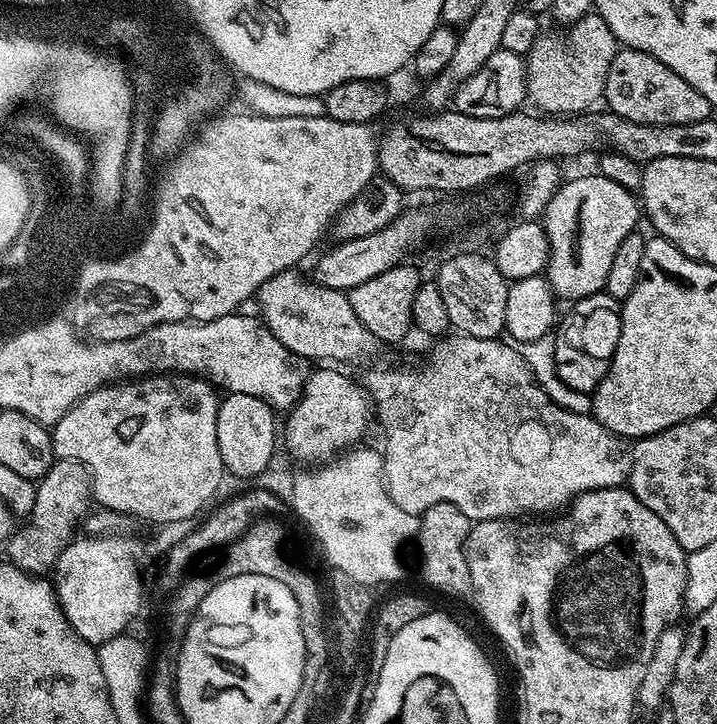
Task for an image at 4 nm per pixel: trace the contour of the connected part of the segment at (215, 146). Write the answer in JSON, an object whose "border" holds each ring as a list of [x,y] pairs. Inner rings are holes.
{"border":[[[322,115],[315,120],[290,120],[288,118],[266,117],[264,120],[229,119],[213,121],[211,118],[205,120],[208,129],[199,130],[200,142],[192,148],[181,149],[172,160],[168,173],[163,173],[164,196],[160,196],[160,216],[156,216],[156,232],[148,236],[148,244],[136,252],[136,256],[128,256],[128,260],[120,260],[120,264],[92,264],[88,272],[84,272],[84,280],[80,280],[80,290],[88,299],[95,299],[97,294],[106,294],[106,298],[122,298],[128,296],[126,302],[132,300],[136,304],[136,298],[140,298],[138,306],[148,306],[146,310],[136,310],[134,316],[138,316],[142,322],[146,322],[147,328],[154,324],[165,324],[166,322],[178,322],[179,320],[213,320],[223,316],[231,316],[239,309],[242,302],[253,299],[259,293],[260,288],[274,274],[287,272],[297,267],[296,263],[323,238],[324,232],[329,231],[330,225],[337,214],[358,194],[368,189],[378,176],[378,136],[367,124],[351,124],[350,122],[338,122],[332,120],[328,115]]]}

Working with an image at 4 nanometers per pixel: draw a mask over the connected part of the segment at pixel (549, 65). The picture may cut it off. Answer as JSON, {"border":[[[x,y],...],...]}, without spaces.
{"border":[[[595,14],[576,20],[565,32],[568,32],[565,36],[540,35],[526,57],[527,99],[531,103],[533,100],[544,114],[584,114],[591,109],[588,108],[591,104],[599,105],[610,62],[614,62],[618,50],[618,41],[610,26]]]}

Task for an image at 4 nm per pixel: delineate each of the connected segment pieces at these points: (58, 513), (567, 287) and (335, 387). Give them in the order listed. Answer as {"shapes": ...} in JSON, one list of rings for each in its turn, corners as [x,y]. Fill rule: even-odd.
{"shapes":[[[[57,459],[48,469],[43,479],[37,483],[34,510],[28,517],[28,523],[30,524],[22,530],[17,529],[6,542],[9,563],[31,575],[47,575],[55,567],[58,554],[73,537],[74,533],[72,532],[78,519],[81,518],[82,520],[87,515],[88,506],[91,507],[91,504],[91,477],[87,472],[87,468],[74,460]]],[[[593,174],[577,180],[565,179],[542,213],[548,239],[546,279],[561,301],[575,302],[604,291],[604,276],[614,262],[622,238],[637,231],[642,204],[631,188],[618,186],[610,178]]],[[[320,366],[320,368],[311,371],[308,375],[308,381],[304,383],[304,393],[300,396],[300,400],[287,413],[288,421],[282,424],[282,444],[288,447],[288,452],[296,460],[305,460],[305,465],[319,466],[335,457],[337,454],[343,453],[345,450],[351,449],[353,445],[364,436],[364,431],[368,428],[368,419],[372,420],[374,409],[372,407],[372,398],[363,383],[351,380],[348,376],[343,376],[340,372],[335,372],[335,367]]]]}

